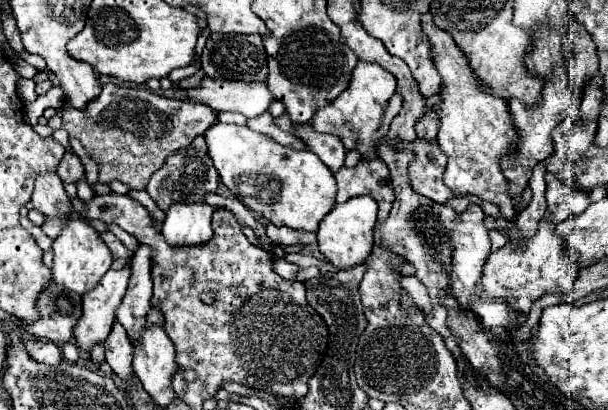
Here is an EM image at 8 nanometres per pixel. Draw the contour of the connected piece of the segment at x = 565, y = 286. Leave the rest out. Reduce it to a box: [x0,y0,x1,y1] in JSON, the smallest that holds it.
[481,214,579,314]

